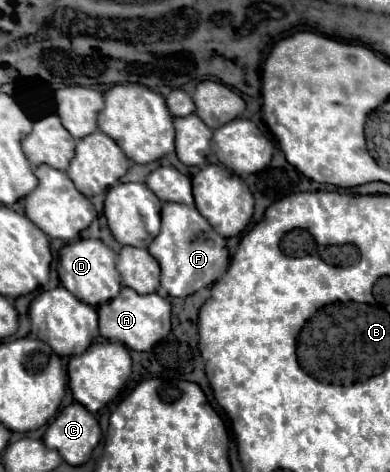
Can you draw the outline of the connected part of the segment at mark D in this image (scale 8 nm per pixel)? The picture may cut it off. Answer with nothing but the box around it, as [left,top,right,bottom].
[57,239,121,307]

